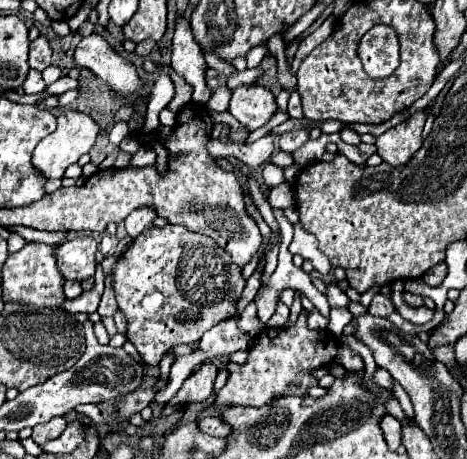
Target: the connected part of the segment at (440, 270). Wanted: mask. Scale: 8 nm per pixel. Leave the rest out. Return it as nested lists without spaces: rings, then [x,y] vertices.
[[[440,262],[434,268],[430,268],[430,272],[426,272],[426,276],[422,276],[422,280],[430,286],[440,286],[444,282],[446,274],[448,274],[448,266],[446,266],[446,262]]]

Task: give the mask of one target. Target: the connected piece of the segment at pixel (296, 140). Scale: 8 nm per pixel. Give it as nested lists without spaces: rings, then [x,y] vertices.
[[[292,130],[292,132],[284,132],[278,140],[278,146],[280,150],[284,152],[294,152],[298,150],[302,144],[306,144],[310,140],[308,136],[308,130]]]

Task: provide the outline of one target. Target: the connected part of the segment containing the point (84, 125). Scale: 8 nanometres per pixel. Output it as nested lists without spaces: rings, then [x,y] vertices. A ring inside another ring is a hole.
[[[64,110],[60,114],[60,118],[58,118],[58,128],[50,136],[46,136],[44,140],[40,140],[40,144],[36,146],[34,156],[32,156],[32,164],[46,178],[62,178],[64,170],[70,164],[78,162],[78,158],[82,154],[90,152],[90,148],[94,146],[98,134],[100,134],[100,126],[98,126],[98,122],[92,116],[88,116],[88,114],[80,112],[80,110]]]

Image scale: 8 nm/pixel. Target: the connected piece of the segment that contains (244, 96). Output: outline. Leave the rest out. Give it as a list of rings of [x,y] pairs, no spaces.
[[[238,86],[236,90],[232,90],[228,110],[246,130],[252,132],[272,118],[272,114],[276,112],[276,102],[272,92],[264,86]]]

